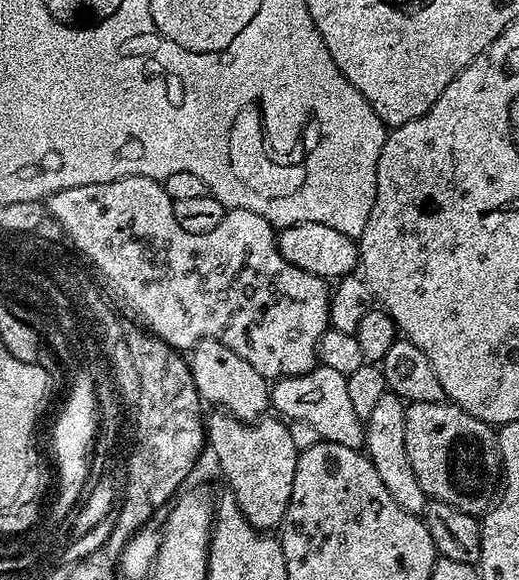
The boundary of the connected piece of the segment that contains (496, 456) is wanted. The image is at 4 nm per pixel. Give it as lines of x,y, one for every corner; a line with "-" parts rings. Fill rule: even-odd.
447,401
443,403
408,403
404,412
406,413
406,453
410,457
411,467
414,468
414,477
418,477
418,485
422,485
424,494
429,499
446,501
446,505
454,505
454,509
462,509
462,513
470,513
477,517
483,516
484,512
493,506
498,495
498,484
502,479
500,450
496,447
496,431
489,424
482,422
481,419
476,419
470,413
463,411
461,407

